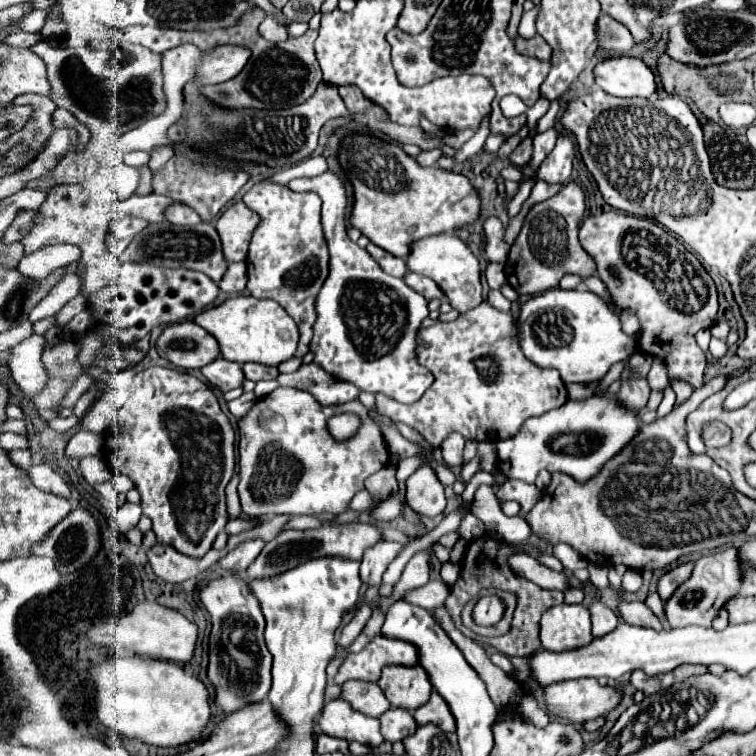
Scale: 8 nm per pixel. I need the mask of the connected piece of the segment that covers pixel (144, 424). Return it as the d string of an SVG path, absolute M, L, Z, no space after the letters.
M150 367L134 375L128 401L118 411L112 433L120 439L106 439L102 457L118 473L128 475L142 495L142 513L152 519L158 543L172 545L188 557L204 557L216 535L228 521L224 489L234 475L234 431L212 389L200 379L168 367Z

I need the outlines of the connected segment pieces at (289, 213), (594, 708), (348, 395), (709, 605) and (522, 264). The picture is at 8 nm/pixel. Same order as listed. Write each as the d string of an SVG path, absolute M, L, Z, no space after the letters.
M258 183L244 195L244 203L260 217L246 257L248 291L252 297L278 301L294 317L300 329L296 357L304 357L316 321L316 297L328 277L328 245L320 223L320 197L316 193L296 193L282 185Z
M578 679L578 681L562 681L562 683L546 685L544 695L550 713L554 713L556 717L564 717L574 725L582 727L586 721L606 717L612 709L616 709L622 703L624 691L616 685L600 685L596 679Z
M304 363L298 371L280 375L278 377L280 385L286 387L296 387L296 389L306 389L310 391L322 405L330 403L342 403L342 401L352 401L358 399L358 387L334 379L330 373L326 373L320 365L316 363Z
M726 547L716 553L704 555L704 559L696 561L690 579L684 581L666 603L666 619L670 627L686 627L686 625L712 627L714 617L720 613L724 603L740 591L740 585L742 585L742 563L736 547Z
M566 183L558 195L536 203L522 225L506 261L506 277L508 283L520 295L536 295L546 289L558 287L558 281L564 273L576 273L586 277L586 273L594 273L596 265L592 257L582 249L578 241L578 229L586 211L584 189L578 183Z

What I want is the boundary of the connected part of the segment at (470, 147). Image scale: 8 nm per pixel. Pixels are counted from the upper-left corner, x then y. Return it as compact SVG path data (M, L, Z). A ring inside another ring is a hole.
M490 113L484 117L480 125L480 129L475 132L474 136L464 143L462 147L456 152L454 156L456 164L463 163L466 159L482 149L488 135L490 134L489 117Z

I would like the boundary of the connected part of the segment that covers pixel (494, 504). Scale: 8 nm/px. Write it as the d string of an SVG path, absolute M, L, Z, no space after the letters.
M482 485L476 491L474 503L472 503L472 513L480 521L484 521L486 533L498 541L522 545L534 535L532 527L526 523L524 517L520 517L520 515L508 517L502 513L500 503L498 503L494 489L490 485Z

